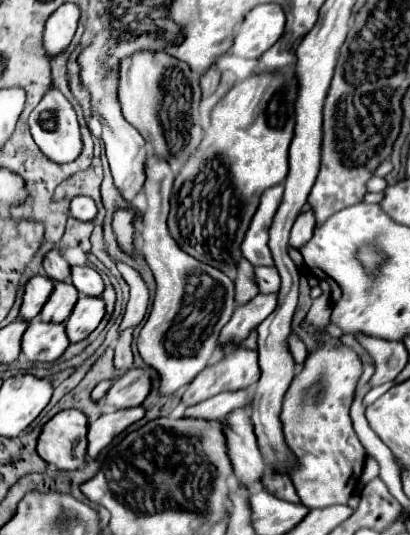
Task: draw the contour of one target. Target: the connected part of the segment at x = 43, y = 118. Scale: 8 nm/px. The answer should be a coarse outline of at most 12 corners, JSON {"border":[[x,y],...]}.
{"border":[[54,84],[28,118],[34,142],[66,164],[82,150],[72,104]]}

